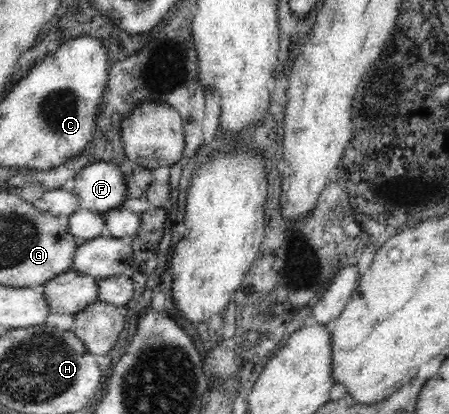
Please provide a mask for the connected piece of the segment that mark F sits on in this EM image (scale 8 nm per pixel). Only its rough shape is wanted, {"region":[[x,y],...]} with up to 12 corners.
{"region":[[111,163],[77,173],[82,209],[104,215],[125,203],[128,183]]}

